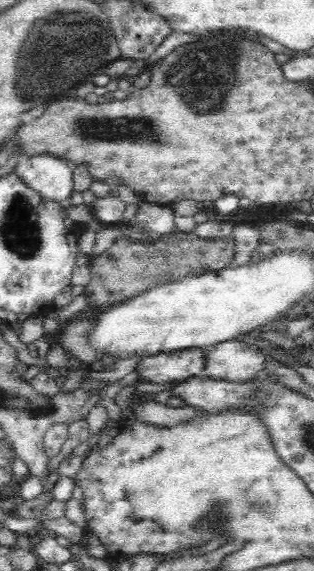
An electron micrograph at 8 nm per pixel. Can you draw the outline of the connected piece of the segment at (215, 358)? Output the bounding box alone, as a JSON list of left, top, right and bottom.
[203,339,265,383]

